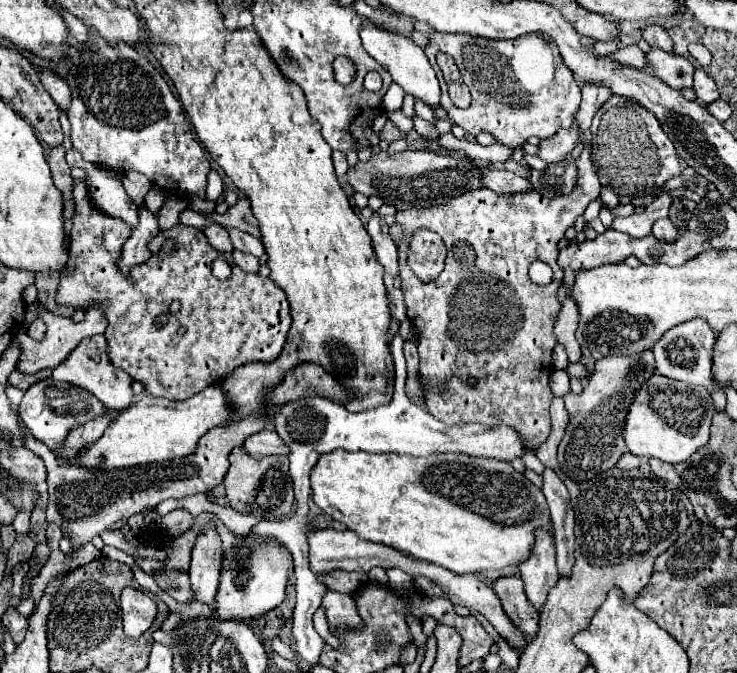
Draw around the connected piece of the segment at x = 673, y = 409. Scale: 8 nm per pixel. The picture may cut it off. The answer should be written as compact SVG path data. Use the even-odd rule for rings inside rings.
M654 374L650 382L638 390L624 428L624 440L634 456L658 458L662 462L684 462L710 438L710 424L714 416L714 402L706 388L692 388L690 384Z

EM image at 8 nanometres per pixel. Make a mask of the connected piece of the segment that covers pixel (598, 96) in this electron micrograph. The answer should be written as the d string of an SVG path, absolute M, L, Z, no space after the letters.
M584 84L582 86L582 102L580 102L580 110L576 114L576 126L578 126L578 132L580 132L580 142L584 146L588 144L586 132L590 130L592 118L608 98L610 98L610 90L602 88L602 86L596 86L596 84L592 84L592 86Z

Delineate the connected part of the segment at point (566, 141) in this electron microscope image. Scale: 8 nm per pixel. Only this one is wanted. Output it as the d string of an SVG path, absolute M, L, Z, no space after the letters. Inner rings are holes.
M574 126L568 130L562 130L558 134L554 134L550 140L542 140L540 142L540 150L538 156L546 162L546 164L560 164L564 160L566 154L572 152L574 144L578 142L578 132L574 132Z

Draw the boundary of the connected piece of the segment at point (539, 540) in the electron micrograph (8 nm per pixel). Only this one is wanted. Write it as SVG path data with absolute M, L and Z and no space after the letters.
M536 532L536 546L520 568L520 578L524 582L524 590L528 602L540 610L548 598L548 590L556 586L558 572L556 572L556 558L554 558L554 540L546 532Z

